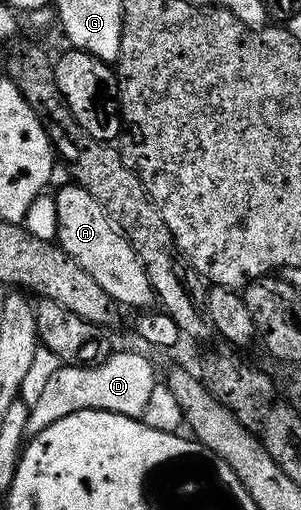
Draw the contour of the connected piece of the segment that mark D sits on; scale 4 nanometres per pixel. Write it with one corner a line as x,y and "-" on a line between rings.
120,351
117,355
112,355
103,361
91,365
60,365
57,371
44,383
44,388
40,391
40,396
36,399
36,404
31,404
28,413
28,431
35,433
46,425
58,421
58,417
66,417
75,411
82,409
94,409
95,411
109,411
110,413
122,413
133,417
143,416
146,409
146,401
150,401
150,392
154,390
158,382
156,371
152,368
152,363
144,355
139,355
136,351

